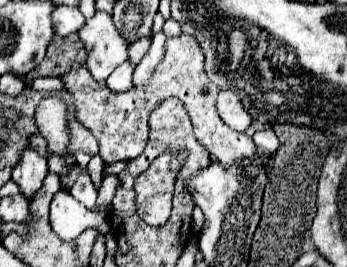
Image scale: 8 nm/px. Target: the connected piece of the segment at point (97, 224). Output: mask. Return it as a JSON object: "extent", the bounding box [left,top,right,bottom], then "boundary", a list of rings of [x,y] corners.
{"extent":[51,190,111,240],"boundary":[[[59,190],[51,202],[51,226],[61,240],[73,240],[87,228],[97,228],[101,234],[111,230],[107,212],[85,208],[65,190]]]}

